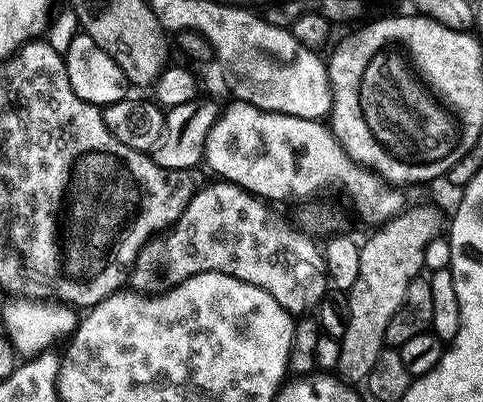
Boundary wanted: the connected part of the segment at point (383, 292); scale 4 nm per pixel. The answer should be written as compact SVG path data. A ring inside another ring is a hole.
M420 204L417 208L408 206L373 232L376 233L368 241L360 244L358 282L347 292L350 322L346 334L339 337L338 372L348 382L367 381L374 362L378 362L378 354L384 351L386 326L390 326L390 318L394 318L398 306L402 306L406 286L421 275L426 246L435 236L441 235L440 212L428 204Z

